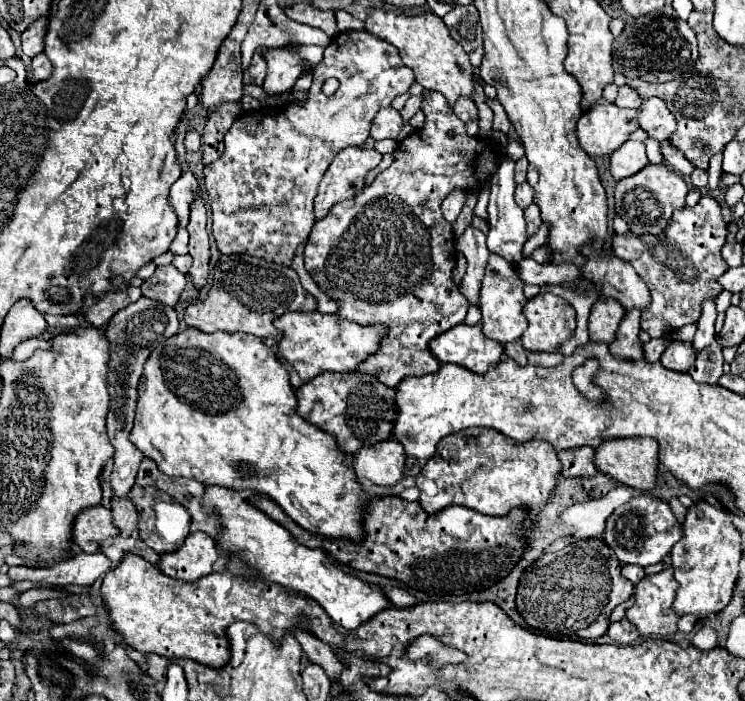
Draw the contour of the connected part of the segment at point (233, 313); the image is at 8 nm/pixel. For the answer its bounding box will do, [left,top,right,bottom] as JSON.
[185,254,317,338]

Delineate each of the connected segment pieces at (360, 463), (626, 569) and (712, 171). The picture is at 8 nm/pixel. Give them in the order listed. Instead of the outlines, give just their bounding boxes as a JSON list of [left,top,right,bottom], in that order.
[[353,440,405,486],[623,566,645,586],[708,153,723,190]]

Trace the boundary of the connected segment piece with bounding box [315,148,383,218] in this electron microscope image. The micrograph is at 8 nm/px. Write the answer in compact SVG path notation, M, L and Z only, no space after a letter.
M345 148L341 150L319 182L315 196L315 216L325 218L329 208L341 200L353 198L363 190L363 178L381 162L377 150Z

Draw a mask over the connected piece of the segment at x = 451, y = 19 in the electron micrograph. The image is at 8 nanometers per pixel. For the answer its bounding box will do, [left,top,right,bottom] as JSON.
[443,4,483,54]

